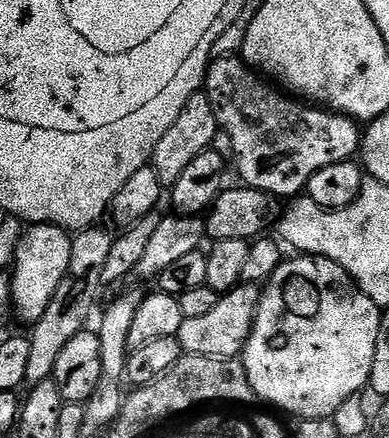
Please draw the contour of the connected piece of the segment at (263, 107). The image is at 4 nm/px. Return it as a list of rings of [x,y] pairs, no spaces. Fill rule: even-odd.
[[[238,55],[212,59],[207,69],[205,95],[213,106],[220,129],[229,134],[233,168],[234,171],[235,168],[239,171],[239,176],[243,179],[240,181],[246,187],[261,190],[272,198],[278,198],[278,196],[295,198],[306,189],[313,174],[317,174],[317,170],[325,170],[325,166],[345,162],[358,153],[361,128],[351,117],[342,116],[340,112],[332,112],[322,106],[312,106],[310,103],[300,102],[290,95],[287,97],[282,94],[287,95],[278,87],[268,83],[256,69],[251,68]]]

